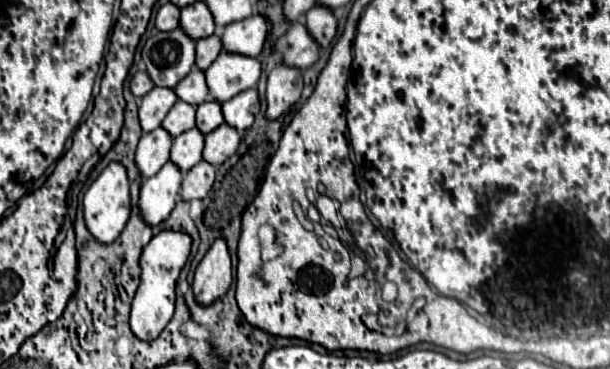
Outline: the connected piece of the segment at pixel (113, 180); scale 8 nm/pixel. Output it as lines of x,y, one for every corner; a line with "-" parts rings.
110,162
104,172
94,180
94,184
84,194
84,222
88,232
100,244
112,244
120,232
124,230
130,216
130,192
128,192
128,176
120,162

